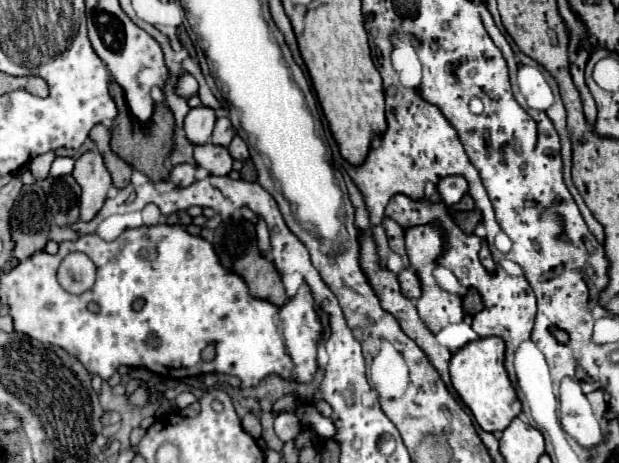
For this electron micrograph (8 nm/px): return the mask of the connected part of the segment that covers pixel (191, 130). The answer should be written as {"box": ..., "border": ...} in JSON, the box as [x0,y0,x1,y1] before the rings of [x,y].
{"box":[184,106,216,146],"border":[[[206,106],[192,108],[184,118],[184,134],[194,146],[202,146],[210,140],[214,122],[216,122],[216,114],[212,108]]]}

